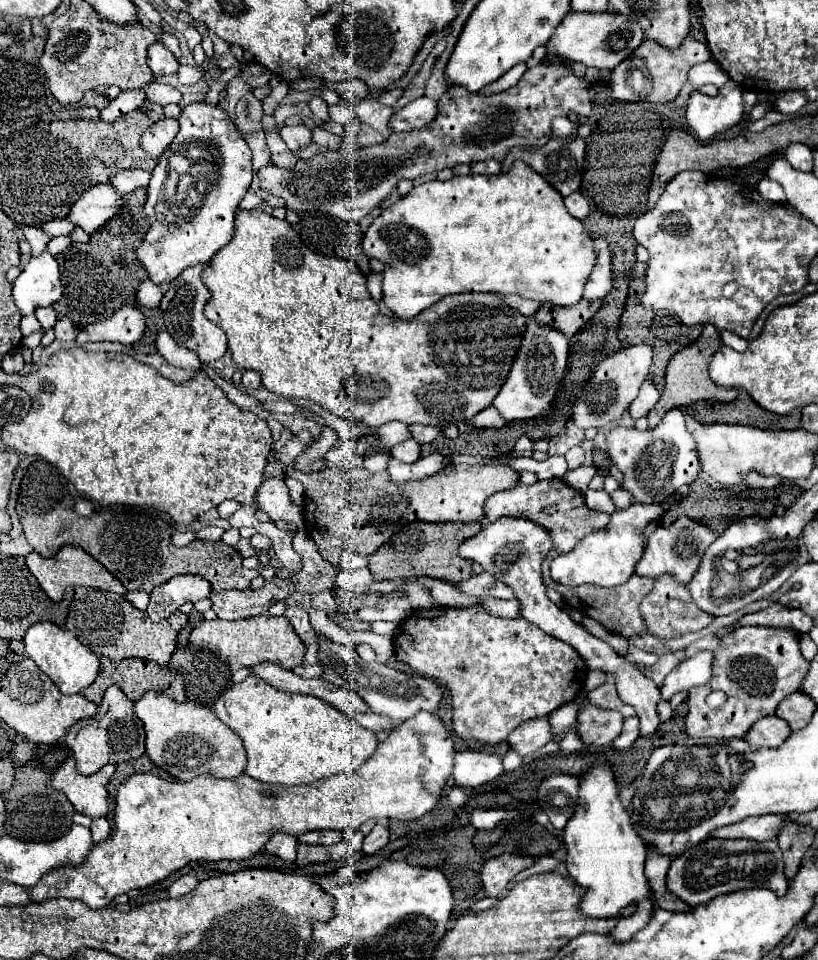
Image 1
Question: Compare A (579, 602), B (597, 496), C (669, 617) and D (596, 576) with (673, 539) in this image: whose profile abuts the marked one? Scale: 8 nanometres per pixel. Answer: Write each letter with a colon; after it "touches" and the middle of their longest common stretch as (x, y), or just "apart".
A: touches (644, 576)
B: apart
C: touches (671, 576)
D: touches (641, 555)

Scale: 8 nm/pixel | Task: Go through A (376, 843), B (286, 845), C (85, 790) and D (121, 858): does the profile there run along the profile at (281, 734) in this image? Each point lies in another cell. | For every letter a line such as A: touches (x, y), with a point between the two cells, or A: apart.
A: apart
B: apart
C: apart
D: touches (313, 781)

